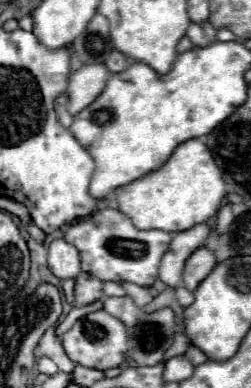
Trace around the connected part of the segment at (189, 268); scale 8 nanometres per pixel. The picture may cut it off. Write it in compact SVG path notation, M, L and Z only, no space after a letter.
M206 245L198 247L184 265L184 273L182 273L182 283L188 291L194 291L196 285L212 271L212 267L216 265L216 255L214 251L210 251Z

